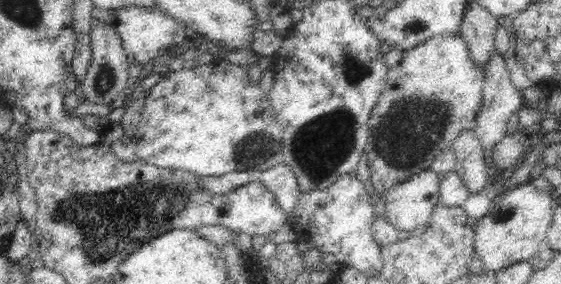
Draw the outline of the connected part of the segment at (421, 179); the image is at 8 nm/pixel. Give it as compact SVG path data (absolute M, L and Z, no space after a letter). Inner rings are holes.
M431 168L412 175L403 183L398 183L390 189L385 195L384 217L393 224L398 231L411 233L420 225L426 224L431 217L432 209L438 205L439 202L439 174L434 172Z

